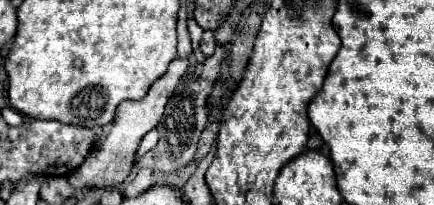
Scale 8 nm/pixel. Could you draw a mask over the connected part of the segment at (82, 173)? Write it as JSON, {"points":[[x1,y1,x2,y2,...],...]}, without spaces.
{"points":[[194,55,190,59,174,59,166,71,166,75,162,75,158,81,154,81,154,85,150,87,148,95,140,101,124,101,118,105,116,109,116,117,102,127,102,133,98,137,98,143,94,147,94,151,84,159,84,163,66,175,66,181,74,187,74,189,84,189,84,187,110,187,110,185,120,185,126,181,132,165,134,165,134,157,136,157,136,149,142,141,142,137,154,129,158,125,158,121,164,115,164,107,168,97,172,95,176,83,182,79,182,75,186,73,186,69,190,65,196,65]]}

